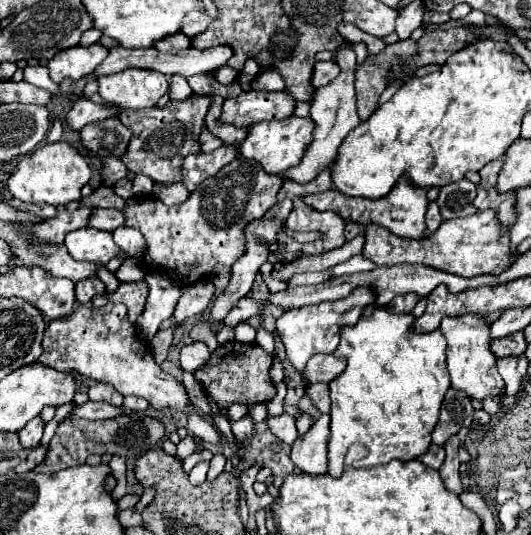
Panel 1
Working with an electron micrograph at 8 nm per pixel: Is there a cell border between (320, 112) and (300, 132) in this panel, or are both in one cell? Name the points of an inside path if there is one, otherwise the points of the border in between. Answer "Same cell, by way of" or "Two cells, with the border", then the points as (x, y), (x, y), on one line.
Two cells, with the border (280, 175), (283, 175), (289, 168), (297, 166), (307, 146), (313, 141), (314, 122), (310, 117)

